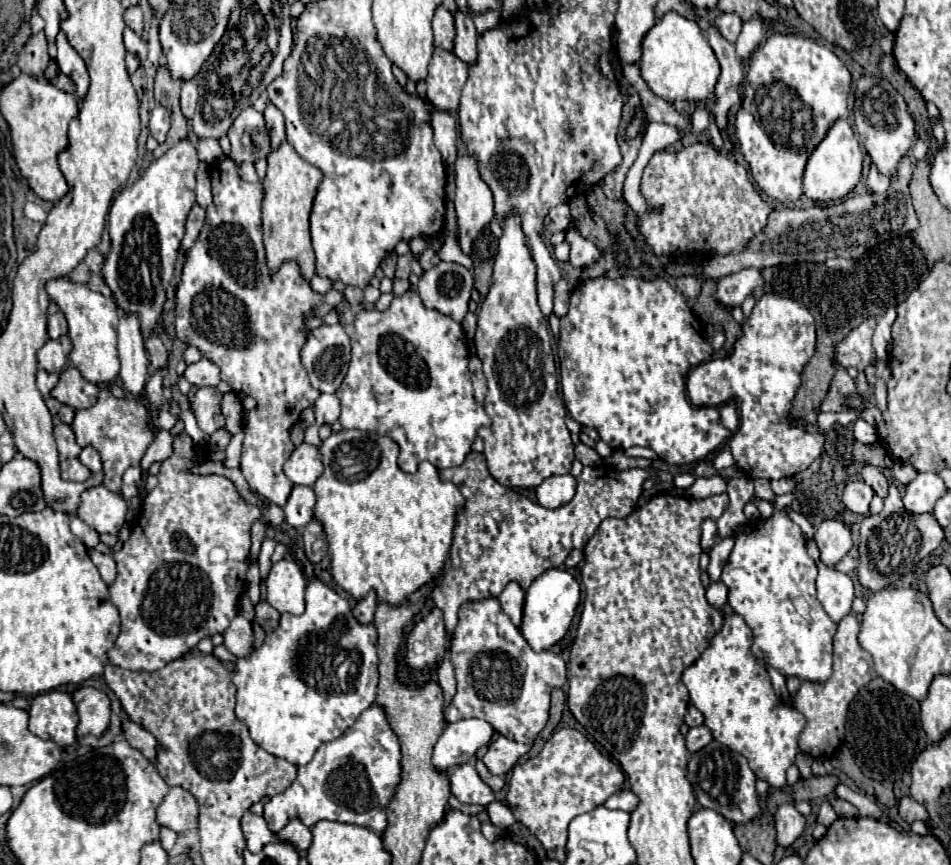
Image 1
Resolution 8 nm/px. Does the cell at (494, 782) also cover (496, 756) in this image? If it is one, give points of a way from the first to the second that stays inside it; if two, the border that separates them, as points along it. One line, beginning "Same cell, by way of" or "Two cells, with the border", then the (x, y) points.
Two cells, with the border (482, 760), (486, 765), (486, 768), (488, 768), (488, 770), (490, 770), (490, 772), (493, 775), (504, 777)

